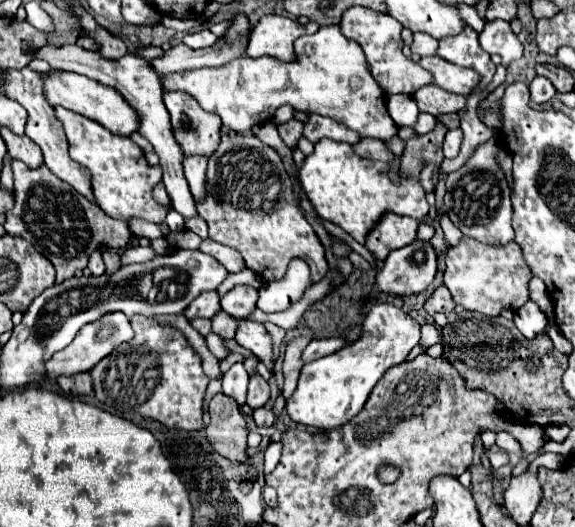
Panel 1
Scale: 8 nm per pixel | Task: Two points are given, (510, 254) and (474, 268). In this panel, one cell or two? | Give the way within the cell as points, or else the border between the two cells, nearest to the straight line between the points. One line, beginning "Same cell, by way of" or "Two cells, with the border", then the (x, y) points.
Same cell, by way of (512, 258)

